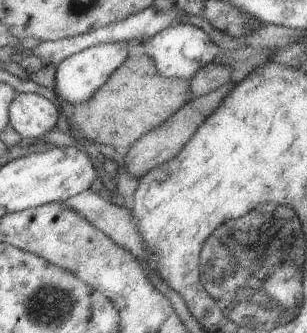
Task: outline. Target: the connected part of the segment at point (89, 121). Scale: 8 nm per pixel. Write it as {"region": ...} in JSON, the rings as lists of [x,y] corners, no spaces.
{"region":[[[140,51],[127,55],[88,102],[67,106],[67,113],[69,123],[83,132],[83,138],[124,151],[151,128],[164,123],[191,99],[189,80],[160,76],[154,61]]]}

